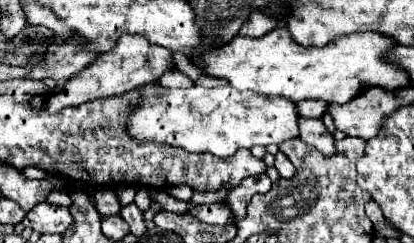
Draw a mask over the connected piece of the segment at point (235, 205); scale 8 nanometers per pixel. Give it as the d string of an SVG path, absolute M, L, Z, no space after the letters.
M266 173L258 175L258 177L248 177L246 181L242 181L242 185L230 189L230 193L226 195L224 203L230 207L234 223L246 217L246 207L250 203L250 199L256 193L268 193L272 189L272 181L268 179Z

